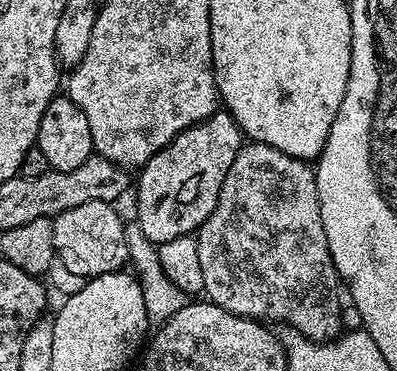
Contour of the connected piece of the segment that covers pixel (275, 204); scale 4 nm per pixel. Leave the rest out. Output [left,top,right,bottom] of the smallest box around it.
[197,143,345,342]

